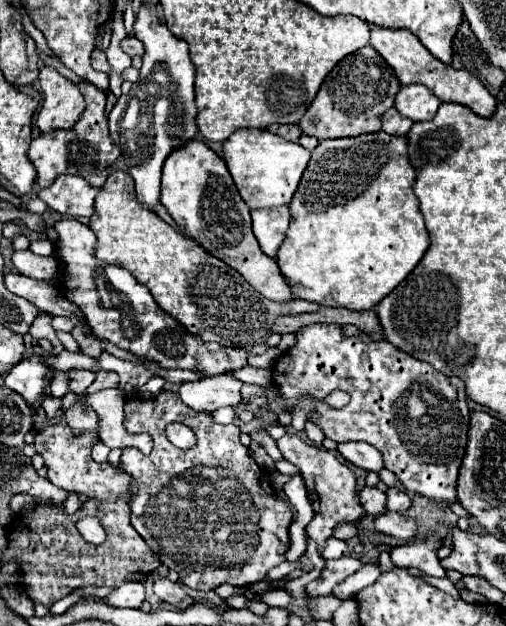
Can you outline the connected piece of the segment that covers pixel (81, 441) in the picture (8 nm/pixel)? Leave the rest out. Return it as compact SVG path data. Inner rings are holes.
M34 410L34 430L36 430L36 452L44 456L44 464L48 466L48 478L58 488L64 488L68 492L86 494L86 498L98 498L98 500L130 500L134 496L134 478L127 473L106 462L100 464L92 460L90 456L90 432L86 434L74 434L64 418L62 412L56 414L50 424L46 422L44 410Z

